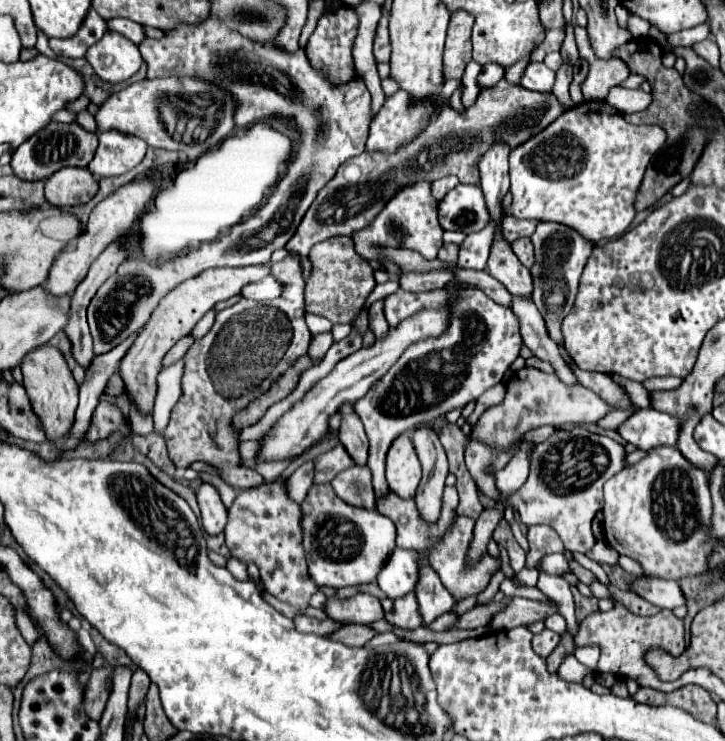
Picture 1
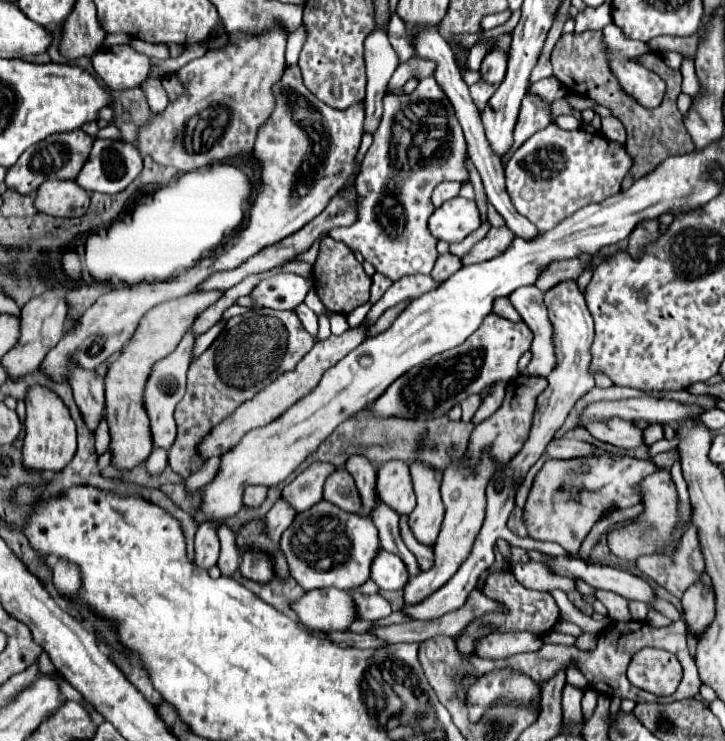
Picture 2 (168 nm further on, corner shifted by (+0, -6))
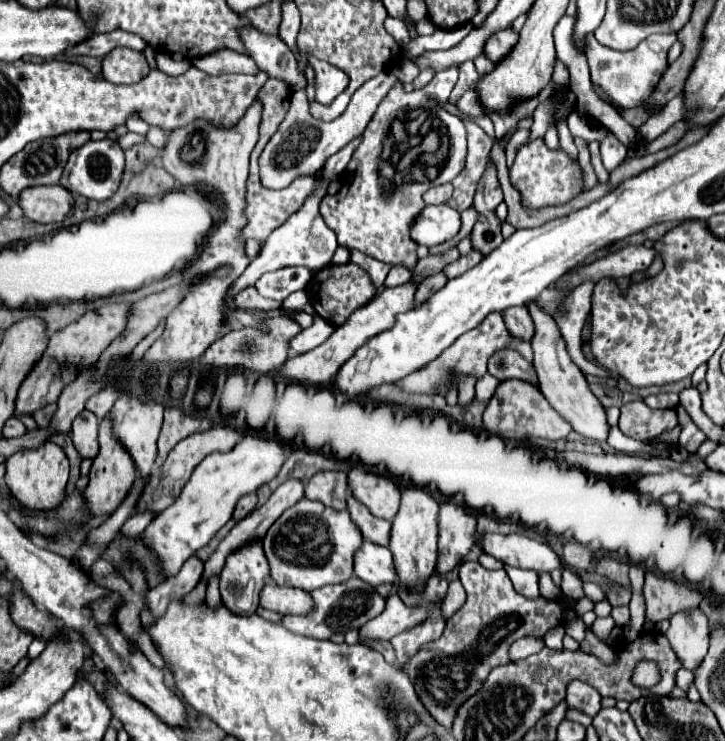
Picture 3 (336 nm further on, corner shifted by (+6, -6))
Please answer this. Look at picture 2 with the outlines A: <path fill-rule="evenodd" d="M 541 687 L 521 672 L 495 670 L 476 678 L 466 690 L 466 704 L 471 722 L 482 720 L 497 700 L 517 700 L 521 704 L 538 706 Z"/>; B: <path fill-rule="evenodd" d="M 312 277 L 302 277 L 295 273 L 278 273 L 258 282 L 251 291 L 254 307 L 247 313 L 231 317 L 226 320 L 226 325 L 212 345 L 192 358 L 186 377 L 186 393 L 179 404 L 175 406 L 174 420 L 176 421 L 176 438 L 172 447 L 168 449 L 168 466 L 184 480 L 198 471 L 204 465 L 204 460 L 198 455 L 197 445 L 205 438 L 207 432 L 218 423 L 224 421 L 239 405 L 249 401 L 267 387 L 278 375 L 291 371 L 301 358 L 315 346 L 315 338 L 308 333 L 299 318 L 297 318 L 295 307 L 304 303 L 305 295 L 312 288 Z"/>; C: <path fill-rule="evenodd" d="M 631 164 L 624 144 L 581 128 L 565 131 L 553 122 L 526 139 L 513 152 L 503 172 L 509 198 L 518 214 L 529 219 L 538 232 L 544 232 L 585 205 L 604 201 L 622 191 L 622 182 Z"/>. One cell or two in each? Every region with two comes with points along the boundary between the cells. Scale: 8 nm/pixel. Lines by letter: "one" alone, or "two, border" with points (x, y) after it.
A: one
B: two, border (261, 308), (277, 309), (293, 310)
C: one

